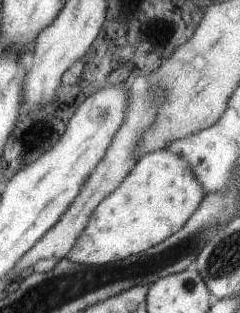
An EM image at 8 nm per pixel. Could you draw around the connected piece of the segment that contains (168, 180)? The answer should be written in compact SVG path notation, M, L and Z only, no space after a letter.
M166 149L148 152L93 209L88 225L66 259L75 264L99 266L144 253L176 233L196 211L205 194L192 166L182 156Z

